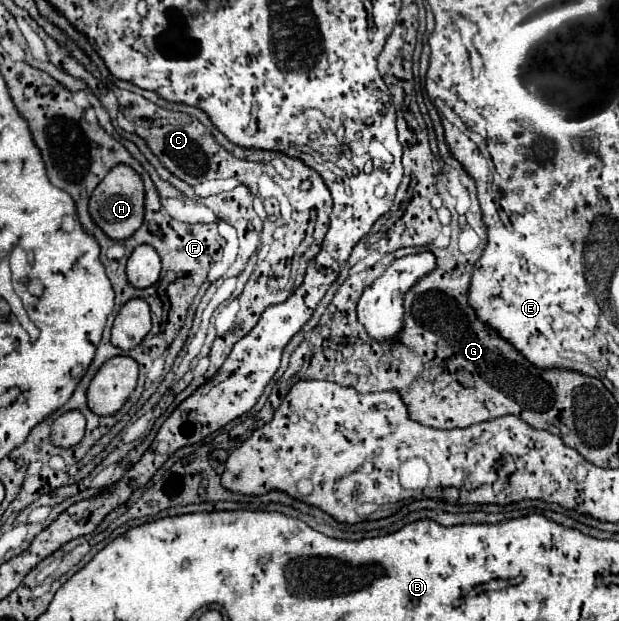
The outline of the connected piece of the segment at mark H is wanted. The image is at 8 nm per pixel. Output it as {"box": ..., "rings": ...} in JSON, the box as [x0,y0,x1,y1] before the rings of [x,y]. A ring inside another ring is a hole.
{"box":[89,165,145,241],"rings":[[[115,165],[91,193],[89,215],[109,239],[123,241],[141,227],[143,211],[145,211],[143,201],[145,201],[145,191],[143,191],[143,181],[139,179],[139,175],[135,175],[135,171],[131,171],[131,167],[127,165]]]}

